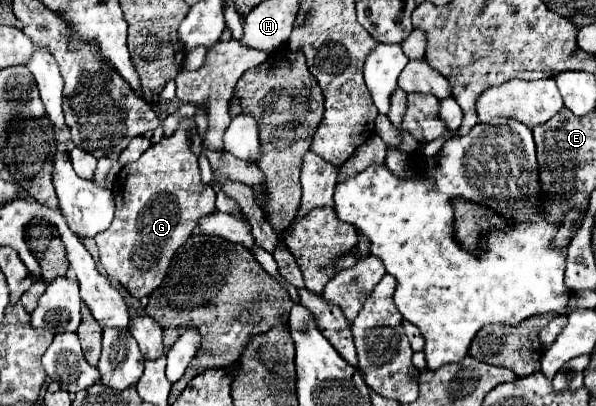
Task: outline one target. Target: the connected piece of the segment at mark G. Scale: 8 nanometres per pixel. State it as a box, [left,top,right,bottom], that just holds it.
[95,117,215,299]

